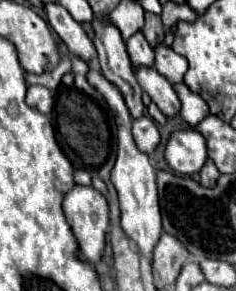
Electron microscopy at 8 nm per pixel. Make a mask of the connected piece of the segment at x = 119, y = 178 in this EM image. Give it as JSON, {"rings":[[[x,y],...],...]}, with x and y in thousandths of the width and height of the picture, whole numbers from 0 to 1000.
{"rings":[[[386,237],[369,258],[377,285],[453,340],[479,395],[487,395],[487,423],[504,443],[504,526],[496,526],[496,553],[487,574],[470,581],[470,629],[496,649],[504,670],[504,711],[513,711],[513,787],[530,794],[530,808],[547,808],[547,821],[564,821],[581,835],[581,856],[597,863],[597,876],[648,904],[648,856],[691,801],[682,780],[682,725],[674,725],[674,677],[665,677],[665,629],[657,629],[657,581],[631,560],[631,533],[597,526],[572,505],[572,485],[555,471],[555,395],[547,375],[513,333],[513,320],[496,313],[496,299],[479,299],[462,278],[445,278],[445,265]]]}

